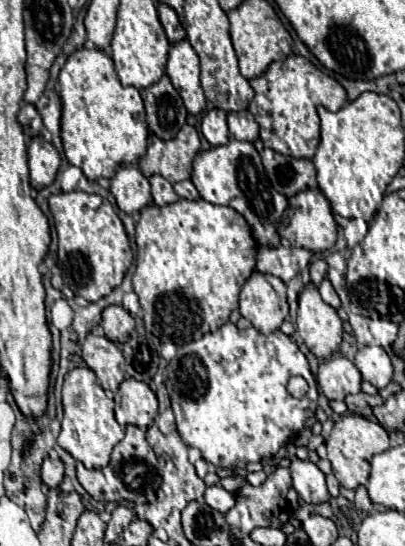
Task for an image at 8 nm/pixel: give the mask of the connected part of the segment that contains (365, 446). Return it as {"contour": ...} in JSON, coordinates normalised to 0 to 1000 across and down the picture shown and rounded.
{"contour":[[[852,756],[822,778],[817,800],[802,815],[807,815],[807,830],[812,830],[807,841],[822,852],[822,870],[832,874],[832,881],[852,896],[881,896],[886,888],[901,888],[906,877],[911,877],[911,859],[916,859],[911,844],[916,844],[916,837],[931,833],[931,830],[946,830],[951,822],[960,822],[960,797],[936,775],[911,771],[911,767],[901,767],[891,760],[877,760],[877,756]]]}

